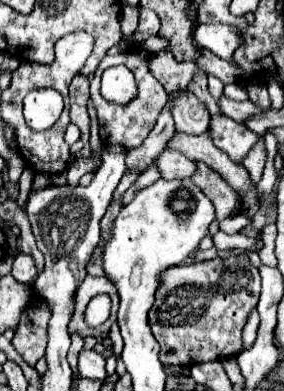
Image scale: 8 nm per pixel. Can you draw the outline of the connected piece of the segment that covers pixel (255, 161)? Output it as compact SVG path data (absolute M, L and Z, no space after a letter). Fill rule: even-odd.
M263 138L259 140L259 144L253 146L253 152L249 152L249 156L243 160L243 166L249 170L251 180L257 184L261 180L263 166L265 166L265 144L263 144Z

